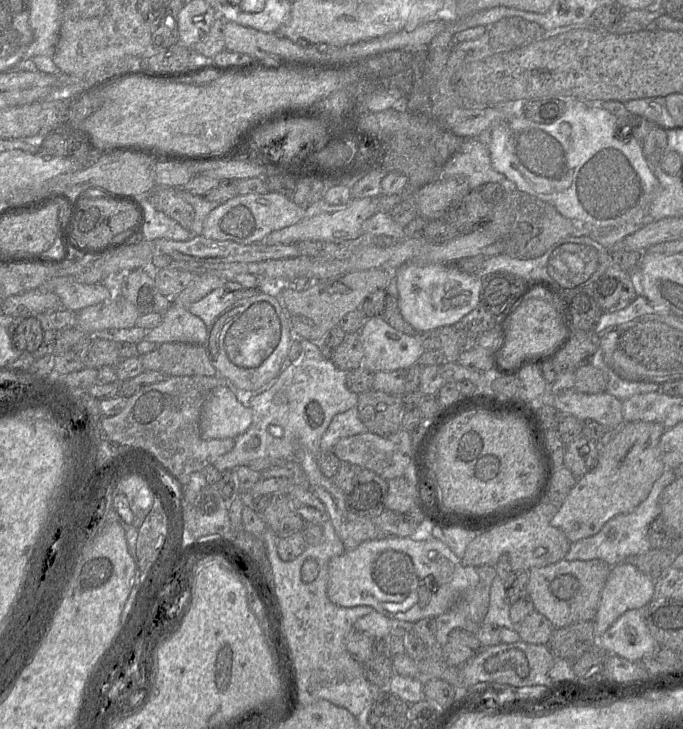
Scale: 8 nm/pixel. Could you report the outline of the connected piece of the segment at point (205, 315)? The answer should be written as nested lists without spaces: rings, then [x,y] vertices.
[[[226,281],[222,286],[214,289],[205,297],[194,302],[189,307],[189,311],[203,320],[208,336],[221,314],[237,301],[238,293],[250,290],[268,290],[260,288],[246,288],[239,282]]]

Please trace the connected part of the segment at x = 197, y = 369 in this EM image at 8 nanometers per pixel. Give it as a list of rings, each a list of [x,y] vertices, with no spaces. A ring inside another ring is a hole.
[[[171,342],[158,345],[158,351],[162,357],[161,371],[167,377],[205,375],[215,376],[217,371],[212,365],[205,346],[195,343]]]

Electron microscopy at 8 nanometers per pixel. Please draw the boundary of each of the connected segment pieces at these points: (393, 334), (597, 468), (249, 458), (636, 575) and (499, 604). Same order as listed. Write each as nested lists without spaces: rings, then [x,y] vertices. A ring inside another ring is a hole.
[[[381,316],[366,318],[359,333],[364,348],[362,366],[371,372],[408,370],[425,351],[419,339],[393,328]]]
[[[624,422],[617,430],[607,430],[599,443],[596,465],[578,478],[562,501],[551,525],[560,529],[570,543],[598,533],[613,517],[632,512],[648,496],[654,482],[665,471],[659,441],[666,428],[660,423]]]
[[[300,339],[300,343],[302,346],[301,356],[292,361],[279,374],[278,380],[271,388],[251,398],[252,423],[244,433],[235,439],[233,449],[215,460],[213,465],[219,472],[236,469],[239,466],[249,466],[256,471],[262,472],[277,463],[295,461],[293,441],[300,441],[314,455],[318,455],[320,453],[321,437],[331,423],[332,418],[357,405],[358,394],[352,392],[346,386],[347,372],[338,369],[330,358],[325,357],[318,343],[307,339]]]
[[[629,563],[611,567],[594,619],[598,643],[606,630],[627,610],[644,608],[654,594],[654,579]]]
[[[495,577],[490,588],[490,600],[483,625],[495,625],[517,631],[517,626],[510,619],[511,603],[507,597],[504,582]]]

